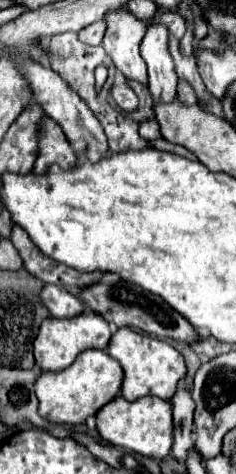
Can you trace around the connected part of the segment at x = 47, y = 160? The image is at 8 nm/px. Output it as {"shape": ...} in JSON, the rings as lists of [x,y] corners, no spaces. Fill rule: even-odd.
{"shape":[[[51,118],[41,122],[41,142],[39,142],[39,158],[33,170],[43,170],[43,166],[51,166],[51,162],[59,166],[71,166],[75,162],[75,152],[69,146],[63,130]]]}

